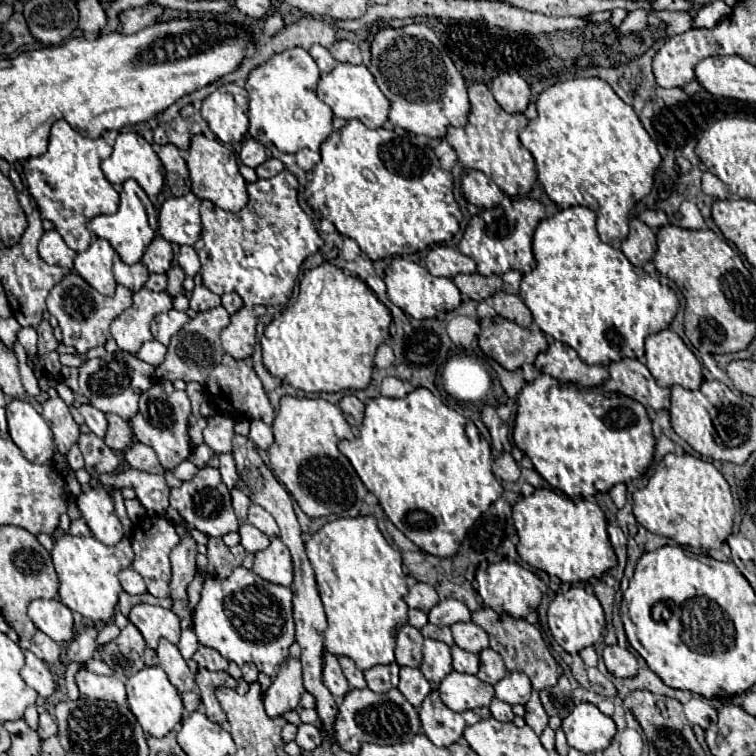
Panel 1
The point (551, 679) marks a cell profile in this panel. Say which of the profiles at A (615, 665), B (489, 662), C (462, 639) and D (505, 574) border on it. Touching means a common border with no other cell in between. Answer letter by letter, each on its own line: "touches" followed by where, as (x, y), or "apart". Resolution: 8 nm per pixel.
A: apart
B: touches (500, 657)
C: touches (482, 629)
D: touches (503, 612)

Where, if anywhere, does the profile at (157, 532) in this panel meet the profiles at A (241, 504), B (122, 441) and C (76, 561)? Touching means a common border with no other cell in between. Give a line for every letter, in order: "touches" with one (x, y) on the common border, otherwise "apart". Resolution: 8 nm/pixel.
A: apart
B: apart
C: touches (132, 549)

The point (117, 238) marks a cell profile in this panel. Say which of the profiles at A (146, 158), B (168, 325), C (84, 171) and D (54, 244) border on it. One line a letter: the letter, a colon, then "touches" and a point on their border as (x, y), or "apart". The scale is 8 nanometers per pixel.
A: touches (132, 179)
B: apart
C: touches (104, 213)
D: apart

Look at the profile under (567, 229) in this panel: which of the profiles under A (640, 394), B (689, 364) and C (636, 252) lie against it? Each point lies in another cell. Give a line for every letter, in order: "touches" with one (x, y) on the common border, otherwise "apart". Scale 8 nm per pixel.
A: touches (628, 357)
B: touches (647, 337)
C: touches (629, 260)

